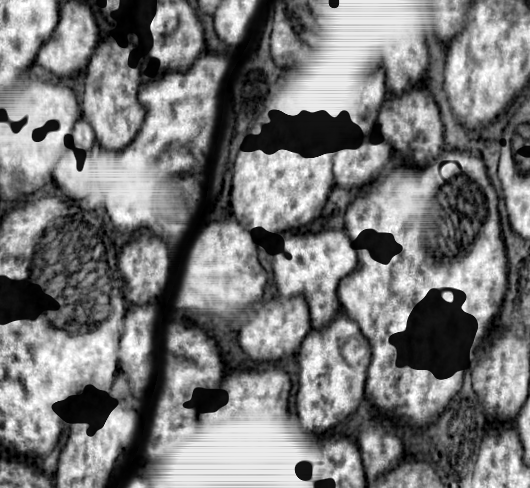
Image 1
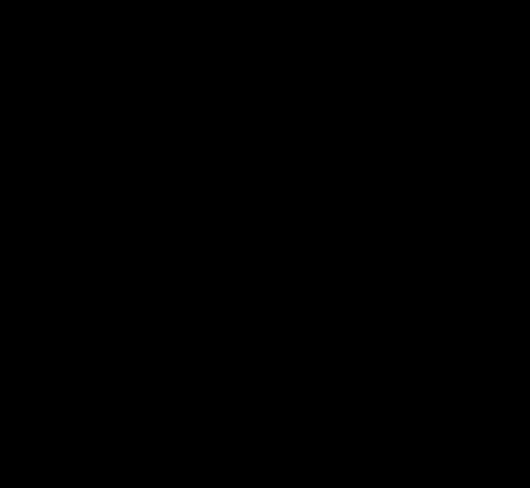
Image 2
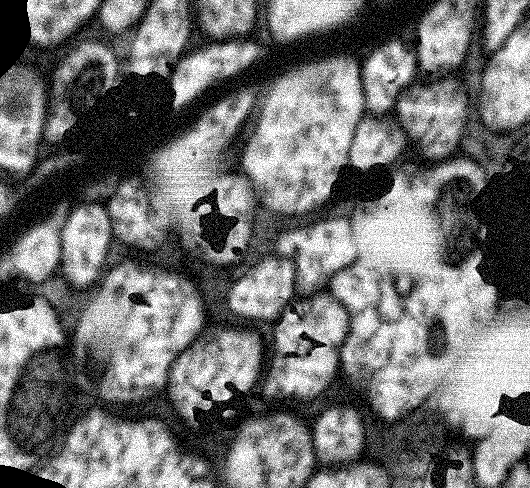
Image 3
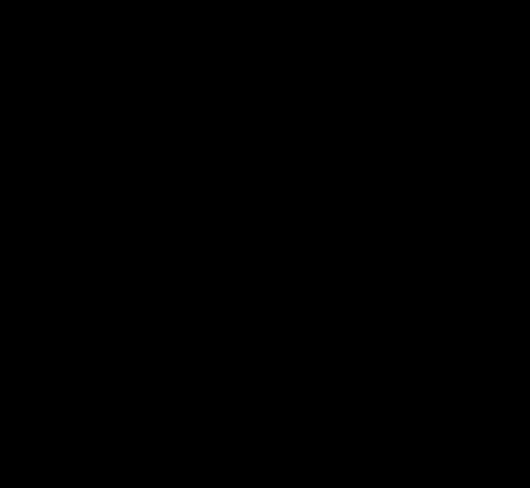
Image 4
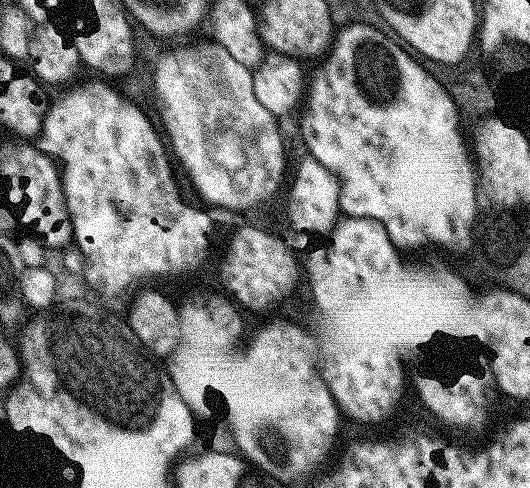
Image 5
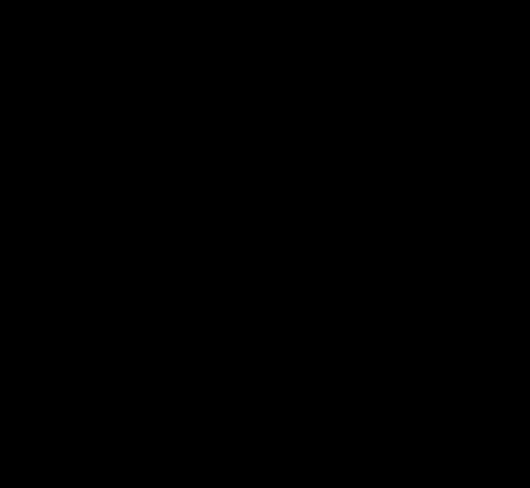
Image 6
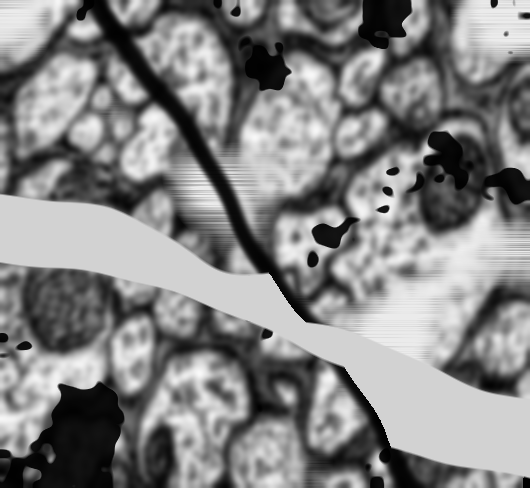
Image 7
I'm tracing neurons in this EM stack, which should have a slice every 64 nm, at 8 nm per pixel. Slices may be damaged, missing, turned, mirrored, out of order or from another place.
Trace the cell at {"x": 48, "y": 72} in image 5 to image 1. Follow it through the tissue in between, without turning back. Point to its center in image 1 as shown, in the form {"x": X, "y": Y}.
{"x": 238, "y": 22}

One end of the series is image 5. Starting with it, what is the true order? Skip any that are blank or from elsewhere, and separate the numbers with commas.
5, 3, 7, 1

